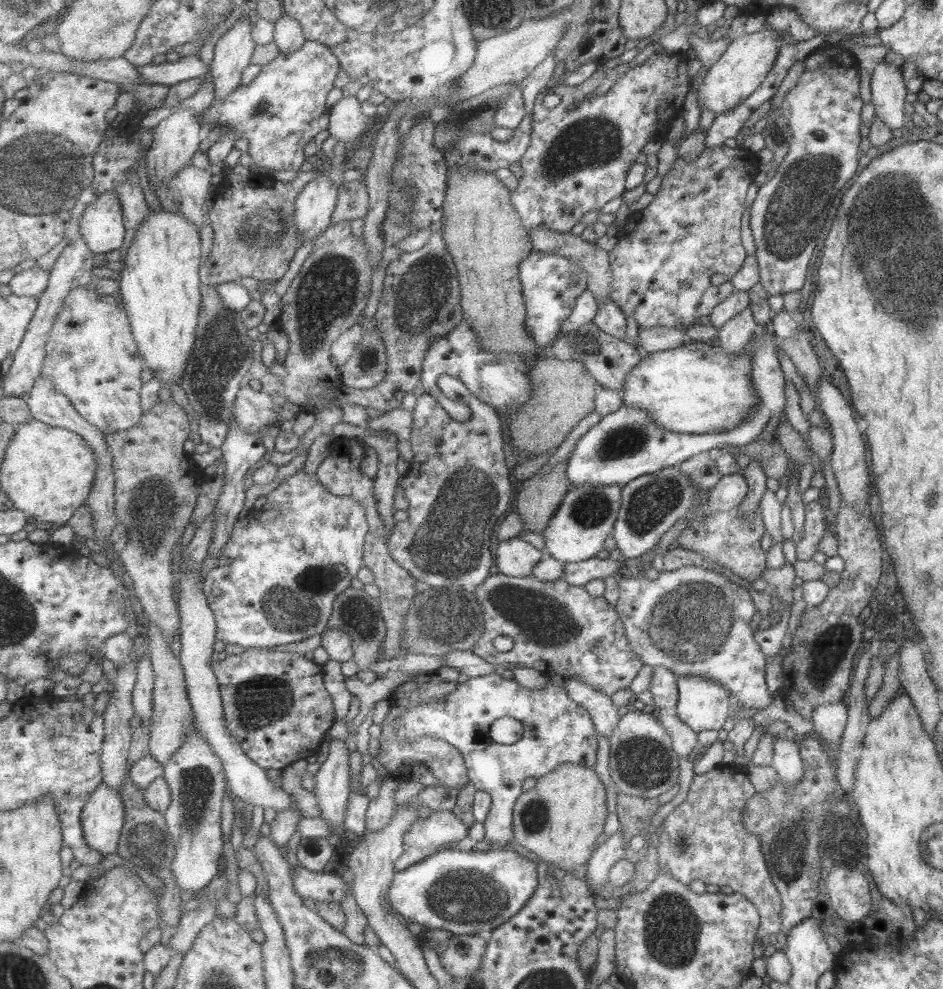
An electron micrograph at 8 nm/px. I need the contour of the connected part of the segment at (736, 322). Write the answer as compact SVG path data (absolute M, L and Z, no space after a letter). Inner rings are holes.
M746 304L740 312L734 314L719 330L720 344L724 354L740 354L744 344L748 344L758 331L756 321L752 316L751 304Z

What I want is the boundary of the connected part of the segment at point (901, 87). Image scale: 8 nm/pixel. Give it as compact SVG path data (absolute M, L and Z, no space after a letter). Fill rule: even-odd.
M883 59L876 66L871 76L872 103L875 105L875 114L880 120L894 131L904 127L904 104L909 91L903 80L901 68L890 66Z

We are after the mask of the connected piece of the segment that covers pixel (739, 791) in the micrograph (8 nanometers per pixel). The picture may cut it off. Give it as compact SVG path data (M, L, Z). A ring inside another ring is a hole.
M734 763L695 775L687 798L663 820L656 848L659 874L668 872L688 887L694 880L730 886L756 906L761 918L758 934L766 936L782 931L783 904L760 851L760 837L748 833L742 823L742 812L756 792L744 768Z

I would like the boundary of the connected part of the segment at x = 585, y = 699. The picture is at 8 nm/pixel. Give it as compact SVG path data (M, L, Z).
M576 677L567 678L566 687L568 687L572 699L583 704L591 713L598 734L610 740L622 715L619 708L612 703L612 697L594 689L588 682L576 679Z

